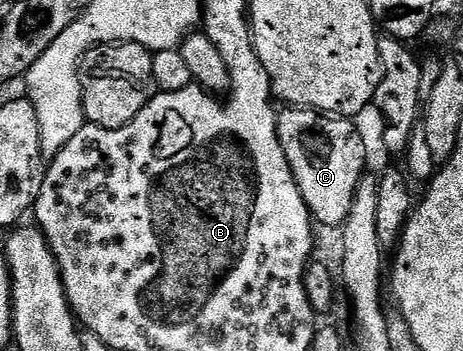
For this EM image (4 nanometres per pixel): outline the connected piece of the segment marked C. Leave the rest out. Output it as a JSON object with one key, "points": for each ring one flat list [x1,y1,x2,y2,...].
{"points":[[285,108,277,115,277,131,283,152,289,161,293,179,297,182,299,192,307,204,314,223,340,228,347,220,347,212,351,212,351,204,355,200,355,188,361,178,366,177,365,142,361,134,352,126,345,116,330,116,319,110,304,108]]}

